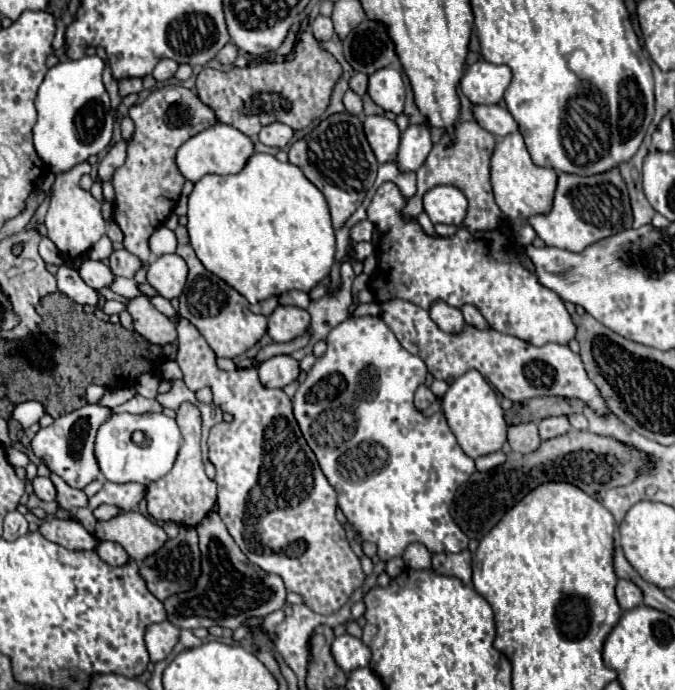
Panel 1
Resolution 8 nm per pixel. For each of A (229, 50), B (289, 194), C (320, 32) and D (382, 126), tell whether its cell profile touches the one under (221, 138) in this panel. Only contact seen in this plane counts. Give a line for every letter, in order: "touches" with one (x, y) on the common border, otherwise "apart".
A: apart
B: touches (225, 174)
C: apart
D: apart

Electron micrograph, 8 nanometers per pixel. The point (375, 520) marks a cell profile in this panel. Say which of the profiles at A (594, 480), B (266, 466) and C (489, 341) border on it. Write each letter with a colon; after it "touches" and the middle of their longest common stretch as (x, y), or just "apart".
A: touches (451, 509)
B: touches (314, 453)
C: touches (402, 345)

